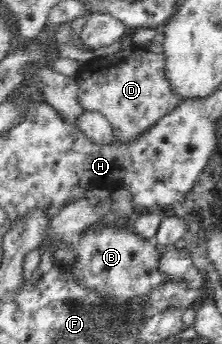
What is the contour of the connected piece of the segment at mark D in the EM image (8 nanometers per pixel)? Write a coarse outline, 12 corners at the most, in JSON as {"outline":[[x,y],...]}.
{"outline":[[163,53],[94,57],[76,101],[128,143],[184,101]]}

